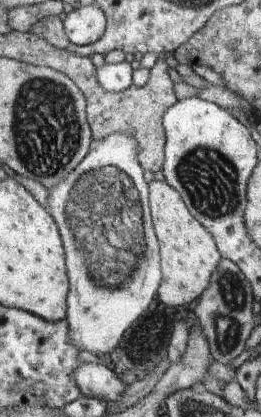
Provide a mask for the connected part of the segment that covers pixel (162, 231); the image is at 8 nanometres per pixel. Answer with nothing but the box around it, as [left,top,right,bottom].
[149,179,222,308]

